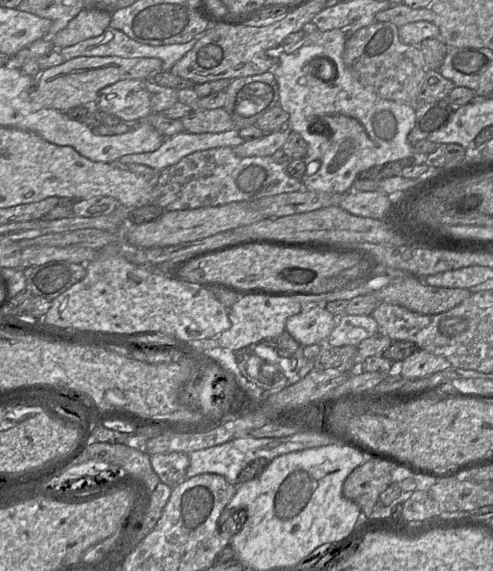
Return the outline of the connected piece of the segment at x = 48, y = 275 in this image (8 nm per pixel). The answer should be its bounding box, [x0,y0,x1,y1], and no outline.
[23,261,87,300]

